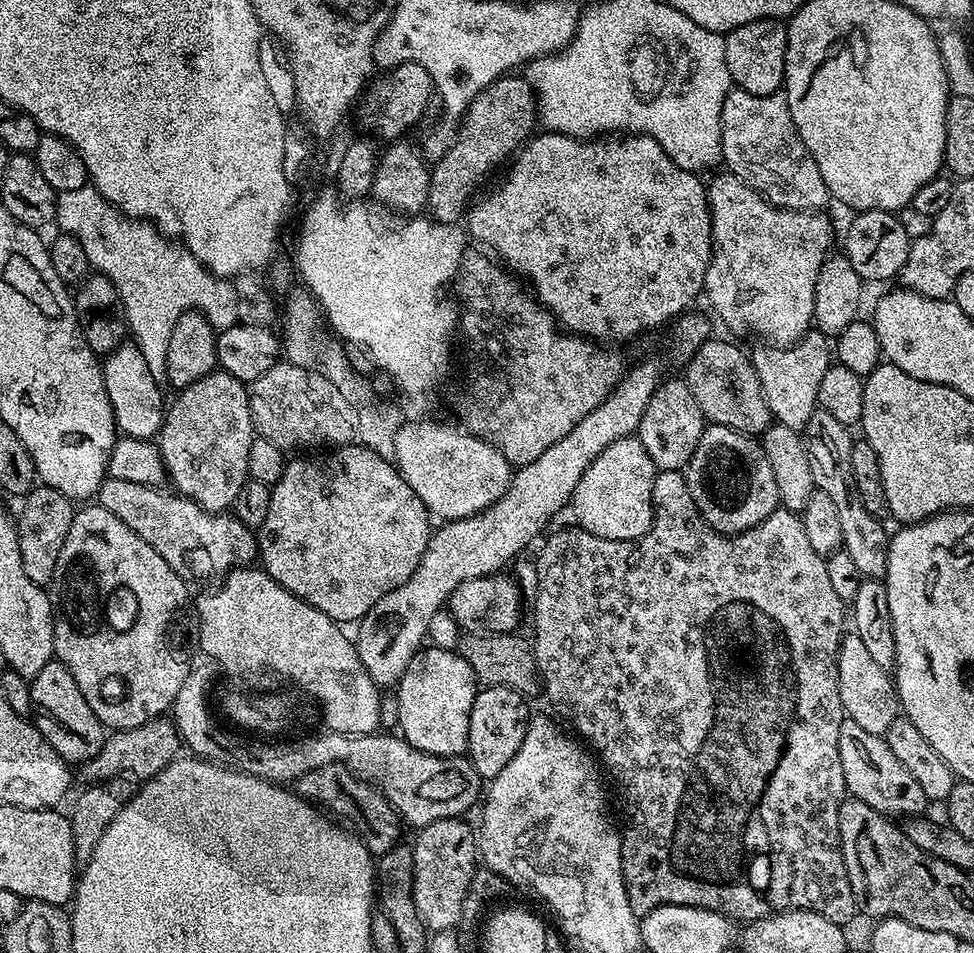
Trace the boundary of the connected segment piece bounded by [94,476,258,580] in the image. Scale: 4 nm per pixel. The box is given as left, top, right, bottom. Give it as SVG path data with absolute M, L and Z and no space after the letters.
M108 476L95 494L99 507L110 510L114 518L122 518L142 542L150 542L162 558L180 576L196 580L223 578L234 568L251 565L258 556L258 536L239 518L222 512L208 512L193 500L160 488L138 486L138 482L122 482Z

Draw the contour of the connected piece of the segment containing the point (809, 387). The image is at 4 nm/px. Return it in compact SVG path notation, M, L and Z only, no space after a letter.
M809 330L794 344L781 346L760 342L757 345L750 352L752 365L758 374L766 406L772 411L773 421L782 426L803 430L806 422L810 422L810 418L818 410L818 385L822 383L828 367L834 363L834 348L829 337L819 330Z

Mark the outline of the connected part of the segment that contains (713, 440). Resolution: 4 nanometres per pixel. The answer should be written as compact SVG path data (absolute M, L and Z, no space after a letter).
M708 424L702 438L698 438L698 446L690 458L686 469L690 494L694 494L694 502L702 514L702 518L716 532L735 534L745 532L758 522L762 522L780 504L778 486L774 482L774 470L770 470L770 462L764 453L763 443L759 439L747 436L745 432L736 432L721 424Z

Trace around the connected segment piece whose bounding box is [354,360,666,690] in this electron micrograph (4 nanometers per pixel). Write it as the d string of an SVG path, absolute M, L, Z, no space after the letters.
M644 360L641 364L634 365L633 368L631 365L625 371L620 383L613 388L612 393L597 408L590 410L590 414L586 414L586 418L582 418L582 422L578 422L578 426L574 426L574 430L570 430L566 438L554 442L554 446L550 446L550 450L546 450L534 462L521 464L513 471L512 480L504 496L473 516L441 523L439 525L441 528L437 532L435 529L429 535L426 550L418 562L418 570L414 570L414 574L410 574L410 578L406 578L406 582L402 582L398 590L390 590L390 594L378 598L373 608L355 625L356 653L362 666L366 666L366 674L370 674L377 688L392 690L400 683L406 666L410 666L410 658L414 658L414 654L419 652L425 643L430 618L434 618L434 614L441 612L447 605L453 590L459 584L470 578L499 573L503 569L500 568L503 564L509 561L510 564L521 555L519 552L551 522L552 516L558 515L563 508L565 511L566 505L572 499L574 486L578 484L578 478L582 478L586 466L590 466L590 462L594 462L594 458L606 446L610 446L610 442L631 436L639 429L642 414L646 414L646 402L650 402L654 390L662 383L665 376L663 366L656 360Z

